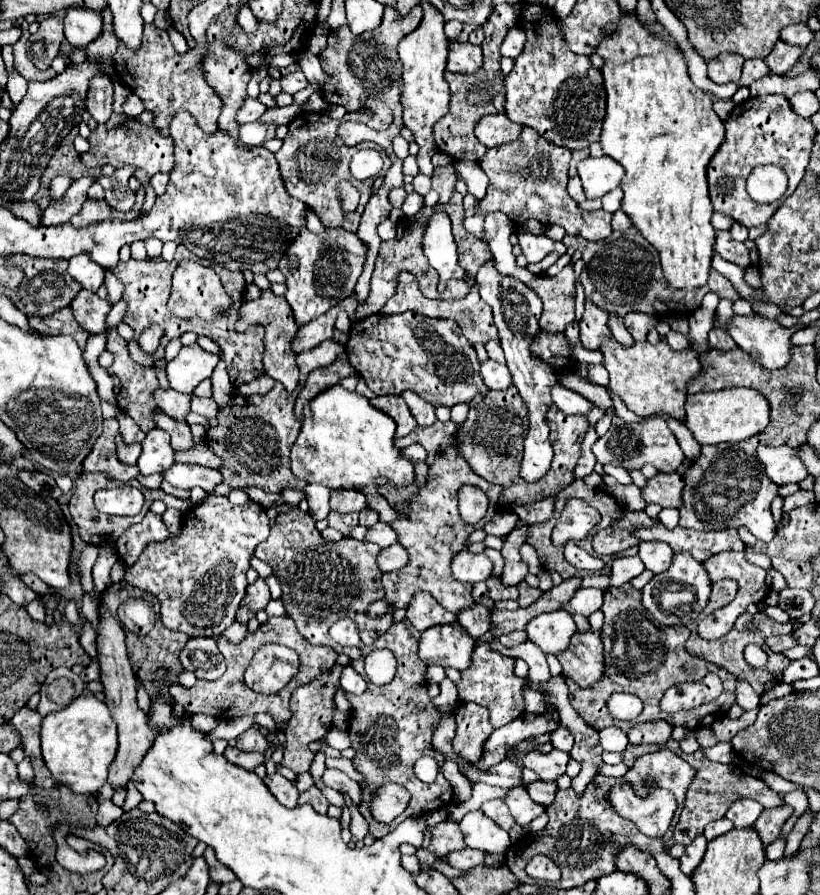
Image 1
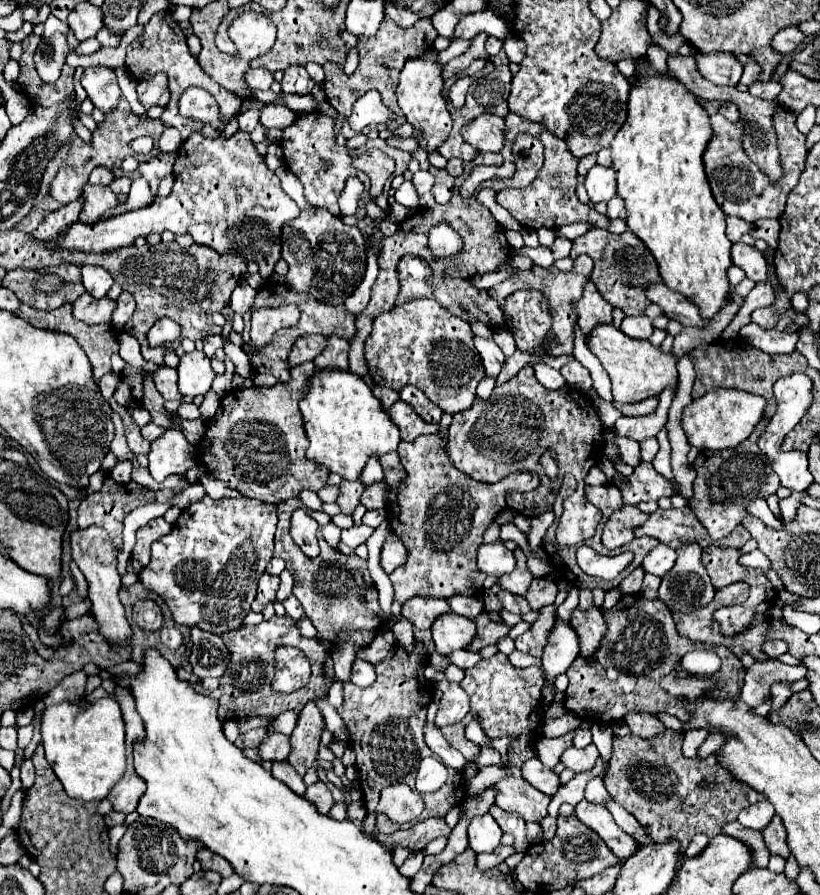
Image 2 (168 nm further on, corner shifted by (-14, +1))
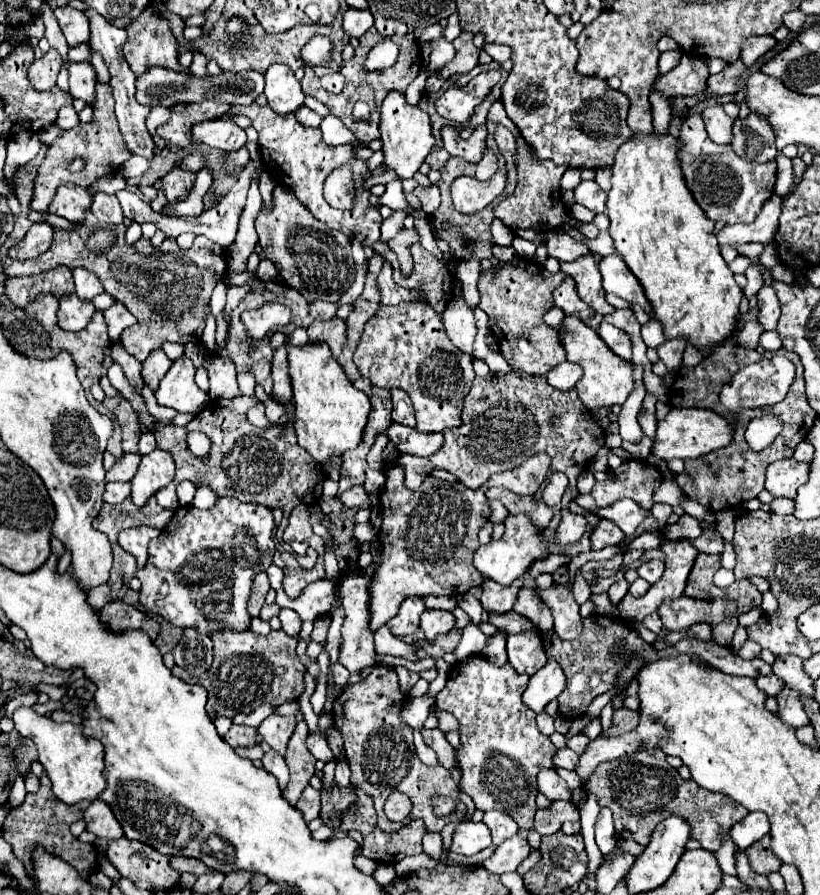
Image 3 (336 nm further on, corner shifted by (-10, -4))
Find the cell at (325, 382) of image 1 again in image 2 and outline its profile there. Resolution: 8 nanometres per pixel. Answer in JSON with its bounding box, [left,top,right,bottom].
[314,334,350,370]

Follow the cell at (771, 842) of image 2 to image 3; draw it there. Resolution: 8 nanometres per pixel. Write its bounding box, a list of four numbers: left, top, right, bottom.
[746,835,782,875]

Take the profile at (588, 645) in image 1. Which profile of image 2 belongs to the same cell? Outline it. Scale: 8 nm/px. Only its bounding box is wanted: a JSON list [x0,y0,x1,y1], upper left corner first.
[570,608,606,656]

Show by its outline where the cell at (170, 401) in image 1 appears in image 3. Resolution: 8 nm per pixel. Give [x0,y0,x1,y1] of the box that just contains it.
[142,349,172,391]

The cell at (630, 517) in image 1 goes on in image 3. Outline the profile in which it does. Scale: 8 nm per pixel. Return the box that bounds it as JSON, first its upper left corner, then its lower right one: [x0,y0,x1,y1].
[592,519,626,551]

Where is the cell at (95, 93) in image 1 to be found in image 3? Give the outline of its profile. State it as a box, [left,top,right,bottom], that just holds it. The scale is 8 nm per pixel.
[70,63,96,105]

